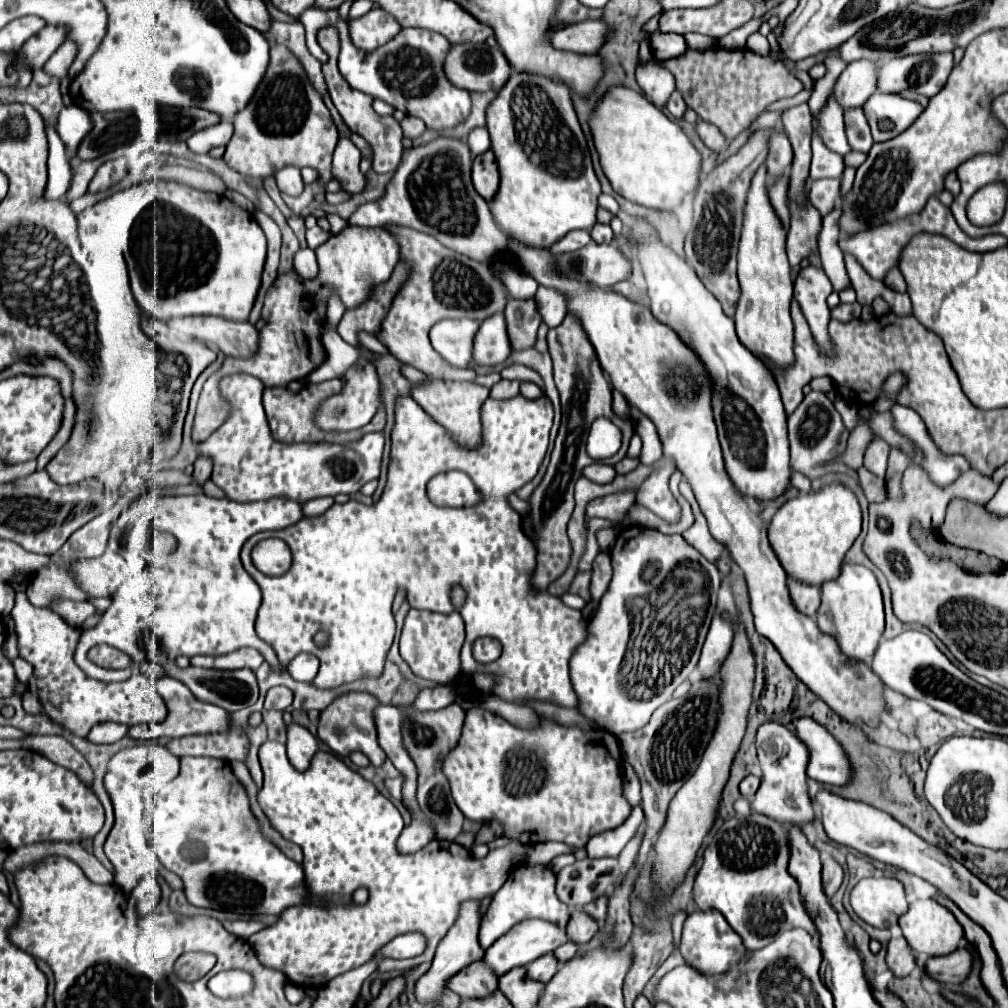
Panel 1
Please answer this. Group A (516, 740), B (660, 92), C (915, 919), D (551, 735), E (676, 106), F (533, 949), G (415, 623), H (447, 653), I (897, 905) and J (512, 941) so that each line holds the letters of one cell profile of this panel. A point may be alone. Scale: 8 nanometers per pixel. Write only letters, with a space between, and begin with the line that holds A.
A D
B
C
E
F J
G H
I

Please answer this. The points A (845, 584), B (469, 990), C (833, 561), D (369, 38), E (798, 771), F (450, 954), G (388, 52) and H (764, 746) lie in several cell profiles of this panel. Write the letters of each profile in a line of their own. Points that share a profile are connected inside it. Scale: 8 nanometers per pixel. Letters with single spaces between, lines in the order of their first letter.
A
B
C
D
E H
F
G

